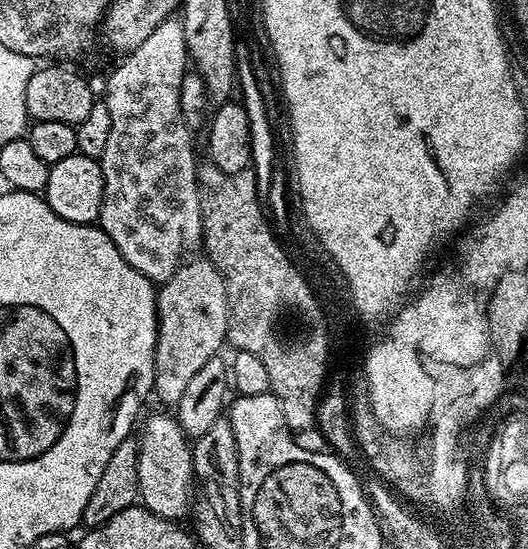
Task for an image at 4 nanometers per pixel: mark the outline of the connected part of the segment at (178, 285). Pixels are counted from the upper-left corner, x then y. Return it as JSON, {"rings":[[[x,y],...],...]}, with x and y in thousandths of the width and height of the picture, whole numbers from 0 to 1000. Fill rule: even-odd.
{"rings":[[[390,468],[364,470],[348,477],[328,497],[328,505],[303,517],[295,532],[295,566],[299,570],[299,614],[292,639],[292,701],[288,705],[294,723],[313,738],[337,740],[343,721],[358,701],[360,689],[367,685],[403,652],[428,627],[432,599],[432,545],[424,508],[419,505],[407,481]]]}

